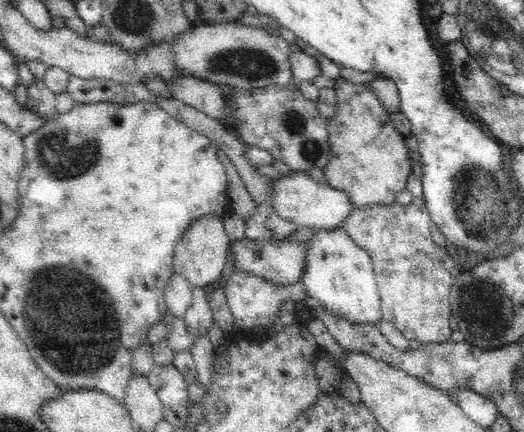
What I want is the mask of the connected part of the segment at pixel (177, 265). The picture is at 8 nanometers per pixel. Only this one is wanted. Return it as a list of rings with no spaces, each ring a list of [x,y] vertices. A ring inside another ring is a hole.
[[[218,217],[201,218],[175,246],[174,273],[185,277],[192,288],[206,287],[215,283],[225,268],[230,244],[231,240],[227,237],[223,220]]]

